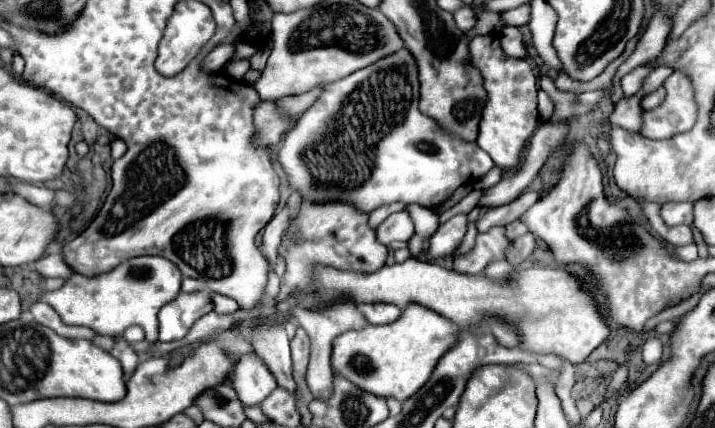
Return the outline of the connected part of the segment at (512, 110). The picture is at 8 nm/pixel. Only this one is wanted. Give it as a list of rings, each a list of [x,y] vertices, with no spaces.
[[[493,33],[469,41],[469,61],[481,73],[483,87],[489,95],[489,99],[485,99],[485,111],[481,113],[477,145],[491,155],[495,165],[507,171],[519,165],[521,151],[539,125],[537,77],[527,59],[509,57],[505,51],[493,51],[493,41]]]

